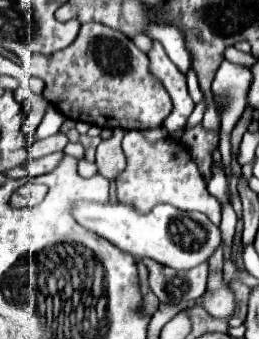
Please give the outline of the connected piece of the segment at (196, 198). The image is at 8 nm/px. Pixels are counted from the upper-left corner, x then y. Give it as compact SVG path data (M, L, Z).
M129 130L123 138L123 152L127 156L127 168L117 178L117 198L121 204L147 214L157 204L171 204L179 210L203 212L211 218L215 226L221 222L221 206L207 192L207 184L201 178L195 162L189 158L187 150L173 140L163 140L159 144L149 144L141 130Z

